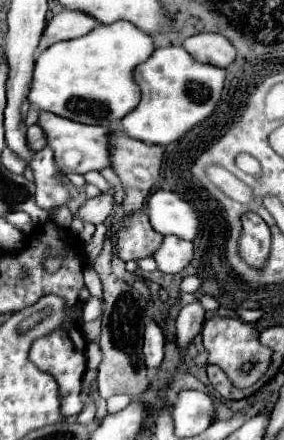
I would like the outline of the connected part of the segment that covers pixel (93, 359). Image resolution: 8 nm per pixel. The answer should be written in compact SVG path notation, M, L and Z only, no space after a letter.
M90 342L86 348L87 368L97 368L102 361L101 349L98 343Z

